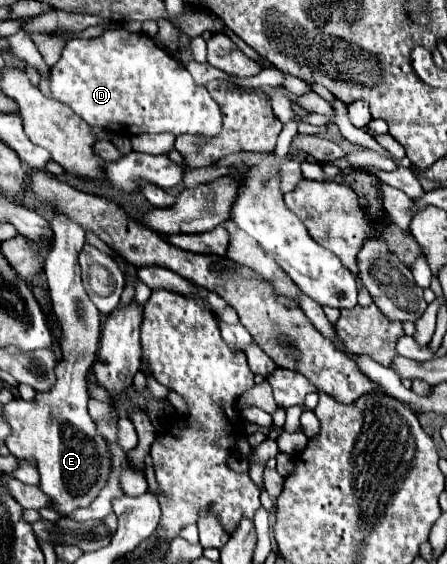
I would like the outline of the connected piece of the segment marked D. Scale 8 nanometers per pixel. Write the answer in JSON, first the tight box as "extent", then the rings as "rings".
{"extent":[50,28,222,138],"rings":[[[118,28],[118,30],[108,30],[98,38],[70,40],[62,50],[60,60],[52,66],[50,88],[52,88],[52,96],[58,102],[68,104],[90,126],[108,128],[112,134],[138,136],[138,134],[172,132],[174,136],[198,134],[210,138],[222,130],[220,108],[210,98],[206,86],[196,86],[190,72],[178,66],[178,62],[170,54],[160,50],[156,42],[148,38],[144,32],[132,34],[124,28]]]}

